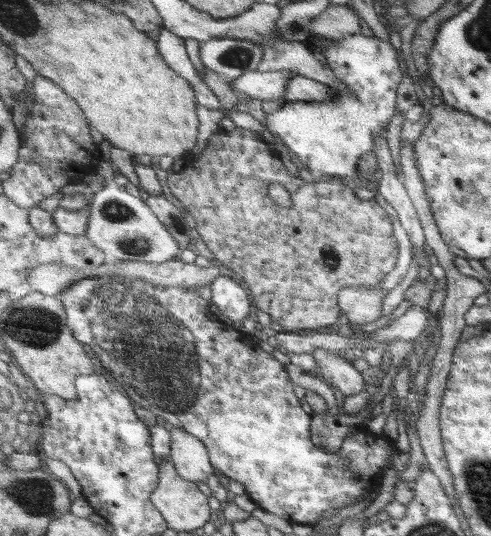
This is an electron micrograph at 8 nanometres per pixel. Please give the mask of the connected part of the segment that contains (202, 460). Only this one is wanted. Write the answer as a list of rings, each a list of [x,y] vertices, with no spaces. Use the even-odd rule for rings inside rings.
[[[170,426],[171,450],[168,459],[173,463],[180,478],[207,483],[214,476],[205,445],[196,436]]]

